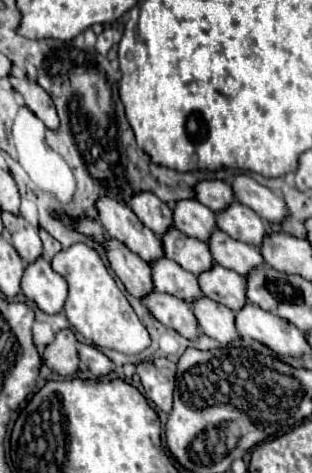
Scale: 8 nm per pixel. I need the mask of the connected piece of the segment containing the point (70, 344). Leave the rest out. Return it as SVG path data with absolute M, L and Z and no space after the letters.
M64 328L56 334L54 342L50 342L42 354L44 364L58 372L60 376L70 376L78 370L78 350L76 338L70 328Z

